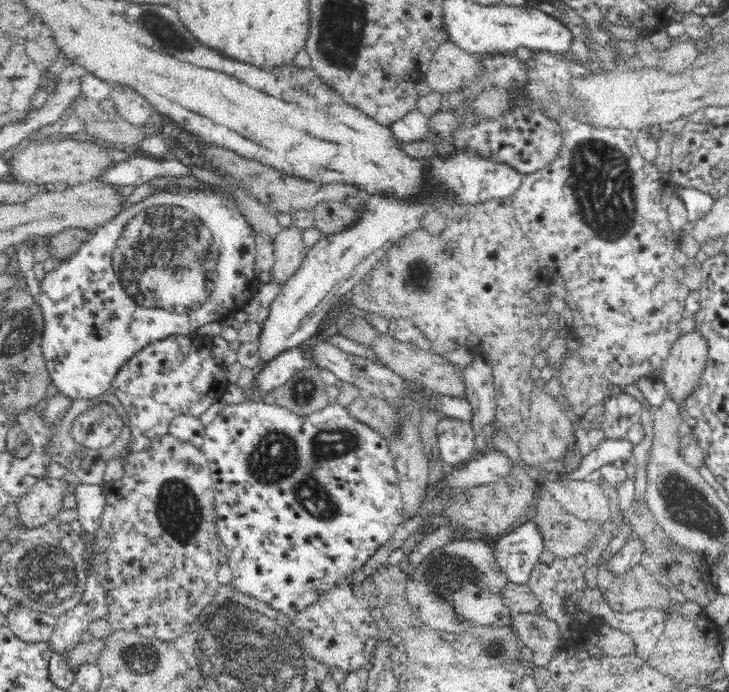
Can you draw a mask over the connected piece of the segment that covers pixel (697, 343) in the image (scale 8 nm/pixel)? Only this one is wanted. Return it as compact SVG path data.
M687 333L672 345L664 362L660 380L664 384L668 398L680 407L686 402L699 382L706 367L708 343L696 333Z

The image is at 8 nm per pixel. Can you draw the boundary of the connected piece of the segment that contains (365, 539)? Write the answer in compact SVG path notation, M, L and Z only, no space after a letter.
M339 400L306 416L298 415L279 405L270 406L263 401L227 404L224 410L205 426L204 444L200 450L208 457L209 469L212 470L214 508L218 514L217 536L225 546L226 561L234 588L239 594L250 595L289 617L314 605L326 591L344 586L346 578L360 570L368 559L374 556L376 550L392 538L396 528L408 515L408 511L404 509L403 492L394 468L394 459L389 452L389 443L382 435L371 430L368 423L355 420Z

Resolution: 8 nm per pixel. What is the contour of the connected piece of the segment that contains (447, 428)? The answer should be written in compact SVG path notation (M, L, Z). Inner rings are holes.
M443 417L437 429L440 458L448 468L461 466L477 457L474 429L471 423Z

